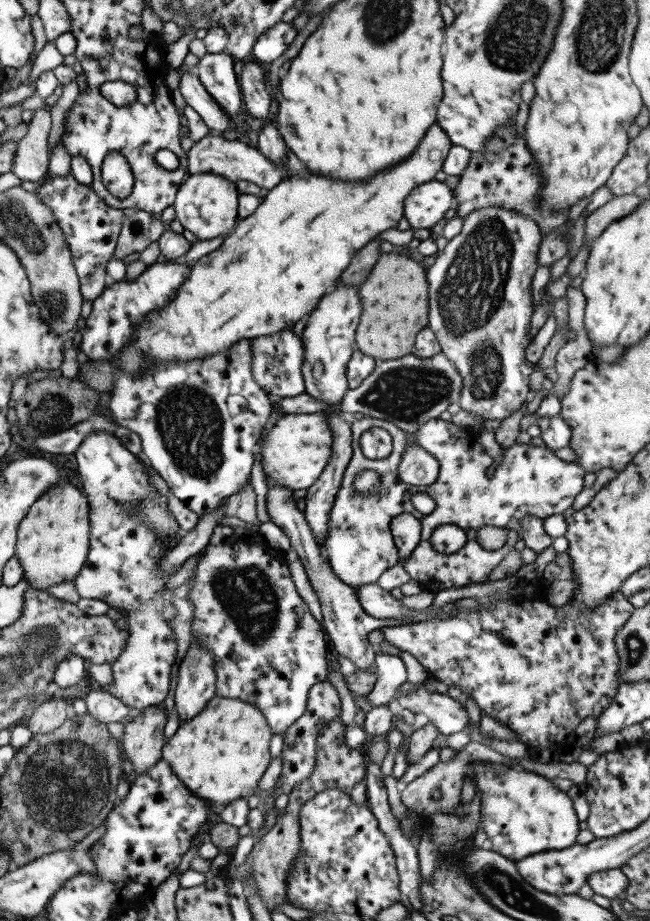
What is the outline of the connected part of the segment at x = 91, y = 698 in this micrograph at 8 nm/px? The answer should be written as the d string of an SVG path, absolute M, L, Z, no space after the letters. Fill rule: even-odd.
M93 689L84 697L86 713L100 723L119 722L129 712L123 702L105 691Z

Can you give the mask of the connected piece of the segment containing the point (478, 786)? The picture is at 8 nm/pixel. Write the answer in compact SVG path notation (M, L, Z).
M468 762L466 768L475 770L475 795L480 798L480 821L487 838L491 841L491 851L499 853L513 862L548 849L569 848L576 843L579 820L572 807L571 799L551 783L550 779L526 771L522 767L508 767L501 773L493 769Z

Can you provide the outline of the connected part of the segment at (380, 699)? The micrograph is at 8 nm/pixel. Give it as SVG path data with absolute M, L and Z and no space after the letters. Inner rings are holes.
M374 651L376 679L373 688L365 695L369 706L387 705L394 698L397 688L405 682L405 665L398 655Z

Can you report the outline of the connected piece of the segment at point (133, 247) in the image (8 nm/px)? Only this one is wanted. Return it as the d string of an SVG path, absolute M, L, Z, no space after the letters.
M136 210L123 219L113 251L113 259L121 260L131 252L140 253L161 236L167 227L159 219L160 213L143 213Z

